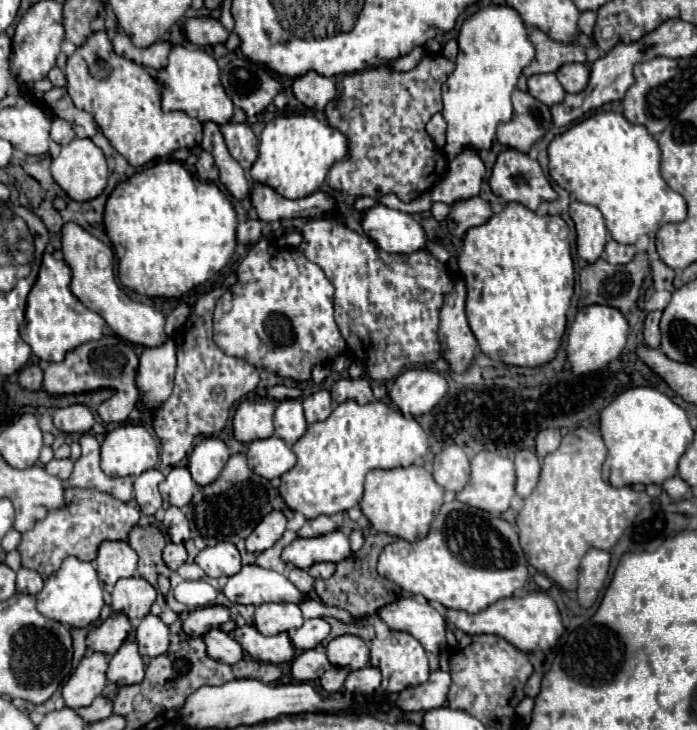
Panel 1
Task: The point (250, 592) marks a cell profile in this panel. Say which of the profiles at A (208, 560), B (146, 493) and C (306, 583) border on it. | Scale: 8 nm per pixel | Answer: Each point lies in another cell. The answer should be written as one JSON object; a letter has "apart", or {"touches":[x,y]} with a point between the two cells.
{"A":{"touches":[232,575]},"B":"apart","C":{"touches":[297,587]}}

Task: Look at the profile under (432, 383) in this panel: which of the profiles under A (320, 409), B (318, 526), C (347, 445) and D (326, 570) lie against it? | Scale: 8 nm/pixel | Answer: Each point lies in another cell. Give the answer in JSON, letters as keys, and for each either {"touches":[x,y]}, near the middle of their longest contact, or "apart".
{"A":"apart","B":"apart","C":{"touches":[401,410]},"D":"apart"}

